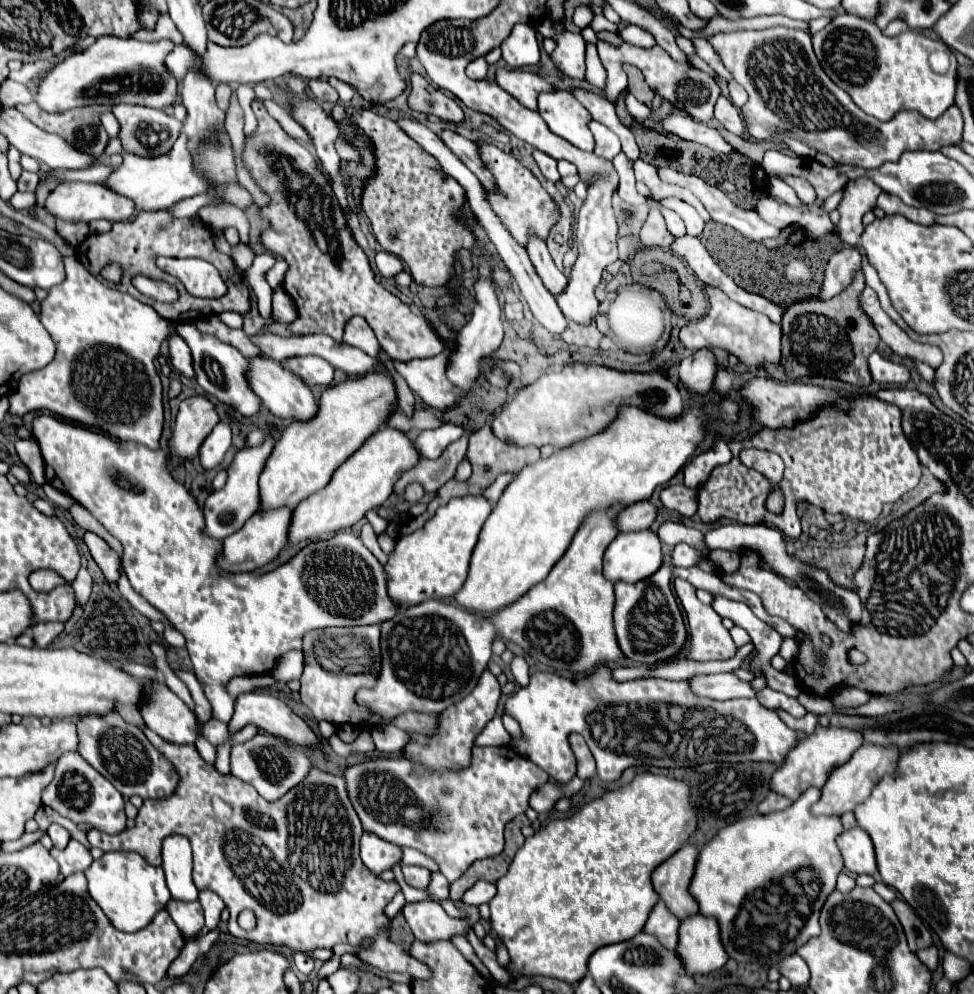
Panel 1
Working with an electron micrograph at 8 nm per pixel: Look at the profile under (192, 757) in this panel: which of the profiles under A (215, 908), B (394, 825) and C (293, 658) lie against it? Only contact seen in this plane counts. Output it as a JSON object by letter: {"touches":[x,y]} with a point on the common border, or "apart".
{"A":{"touches":[216,893]},"B":{"touches":[347,793]},"C":"apart"}

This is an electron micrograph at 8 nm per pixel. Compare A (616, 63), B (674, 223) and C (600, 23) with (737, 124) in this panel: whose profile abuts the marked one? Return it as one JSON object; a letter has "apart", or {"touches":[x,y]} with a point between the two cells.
{"A":{"touches":[714,109]},"B":"apart","C":"apart"}

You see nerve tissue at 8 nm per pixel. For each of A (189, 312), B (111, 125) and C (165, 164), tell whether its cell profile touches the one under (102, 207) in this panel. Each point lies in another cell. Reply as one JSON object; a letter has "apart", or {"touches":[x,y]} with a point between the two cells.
{"A":{"touches":[126,220]},"B":"apart","C":{"touches":[121,194]}}

